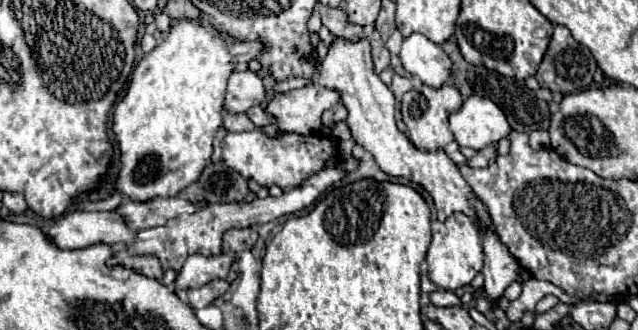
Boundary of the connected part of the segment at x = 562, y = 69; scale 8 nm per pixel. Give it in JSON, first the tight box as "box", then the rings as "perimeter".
{"box":[535,25,597,95],"perimeter":[[[557,25],[555,33],[551,37],[549,49],[537,69],[535,79],[539,81],[541,87],[553,91],[553,93],[561,93],[561,95],[569,95],[569,93],[579,93],[579,91],[587,91],[593,87],[593,75],[597,71],[597,63],[593,59],[593,55],[579,43],[575,43],[575,39],[571,37],[571,33]]]}

